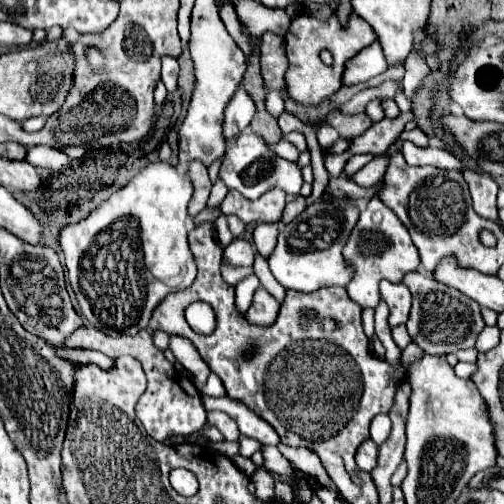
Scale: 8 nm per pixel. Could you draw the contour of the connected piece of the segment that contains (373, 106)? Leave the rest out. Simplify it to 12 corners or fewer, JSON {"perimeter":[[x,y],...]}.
{"perimeter":[[379,99],[367,103],[365,113],[373,123],[385,117]]}

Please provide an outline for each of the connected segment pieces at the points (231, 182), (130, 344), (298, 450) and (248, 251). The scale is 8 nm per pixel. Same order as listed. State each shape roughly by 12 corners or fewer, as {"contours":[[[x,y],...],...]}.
{"contours":[[[255,133],[225,149],[219,177],[251,201],[299,195],[301,169]],[[89,325],[65,347],[135,357],[147,381],[145,431],[165,441],[207,421],[201,393],[173,369],[149,331],[109,337]],[[279,445],[283,457],[321,487],[335,489],[321,459],[303,447]],[[233,239],[223,249],[223,263],[251,267],[253,245],[247,239]]]}

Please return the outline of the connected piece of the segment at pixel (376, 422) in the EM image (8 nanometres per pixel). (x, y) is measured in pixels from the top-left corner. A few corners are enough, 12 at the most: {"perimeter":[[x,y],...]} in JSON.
{"perimeter":[[379,415],[371,421],[371,439],[381,445],[389,437],[391,419]]}

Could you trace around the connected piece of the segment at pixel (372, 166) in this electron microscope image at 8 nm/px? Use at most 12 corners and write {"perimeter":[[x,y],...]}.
{"perimeter":[[383,157],[373,161],[353,177],[357,185],[369,189],[383,175]]}

